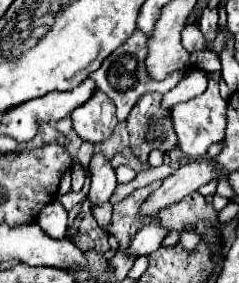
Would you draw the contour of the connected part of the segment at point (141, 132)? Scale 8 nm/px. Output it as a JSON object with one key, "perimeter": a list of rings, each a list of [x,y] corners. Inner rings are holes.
{"perimeter":[[[144,94],[136,108],[132,108],[126,124],[130,134],[130,150],[142,162],[156,146],[176,146],[176,134],[172,132],[170,110],[160,106],[162,94]]]}

